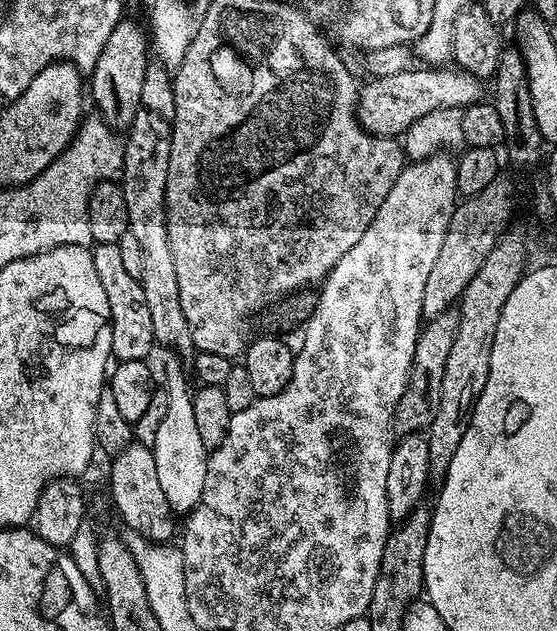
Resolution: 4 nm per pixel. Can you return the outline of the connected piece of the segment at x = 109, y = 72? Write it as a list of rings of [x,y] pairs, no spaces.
[[[124,18],[117,26],[113,26],[113,34],[109,34],[109,39],[105,41],[105,46],[97,58],[97,66],[89,74],[89,96],[95,99],[98,115],[112,125],[123,130],[130,129],[133,118],[137,114],[137,106],[141,102],[141,86],[145,83],[145,70],[149,63],[149,32],[135,20]]]

